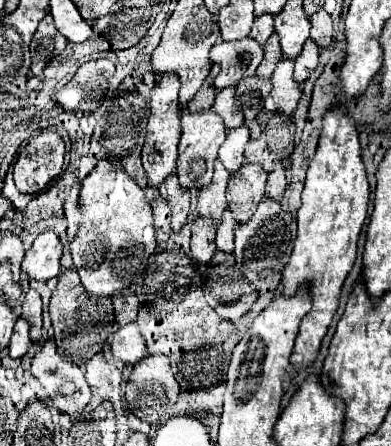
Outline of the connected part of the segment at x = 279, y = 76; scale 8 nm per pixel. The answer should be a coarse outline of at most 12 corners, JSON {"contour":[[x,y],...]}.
{"contour":[[281,59],[273,71],[273,91],[265,109],[293,113],[301,97],[293,83],[293,61]]}

